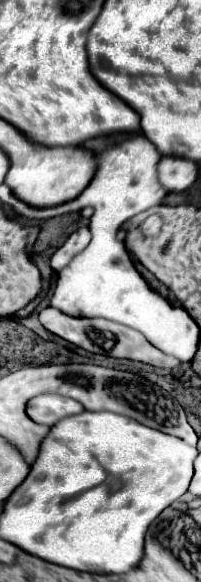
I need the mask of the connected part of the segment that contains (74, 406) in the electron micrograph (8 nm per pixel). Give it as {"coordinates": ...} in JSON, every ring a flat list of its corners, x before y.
{"coordinates":[[43,393,43,395,37,395,35,399,31,399,27,403,27,411,35,423,43,423,43,425,51,427,59,419,83,413,85,409,79,401,75,401,71,397,55,395,55,393]]}

